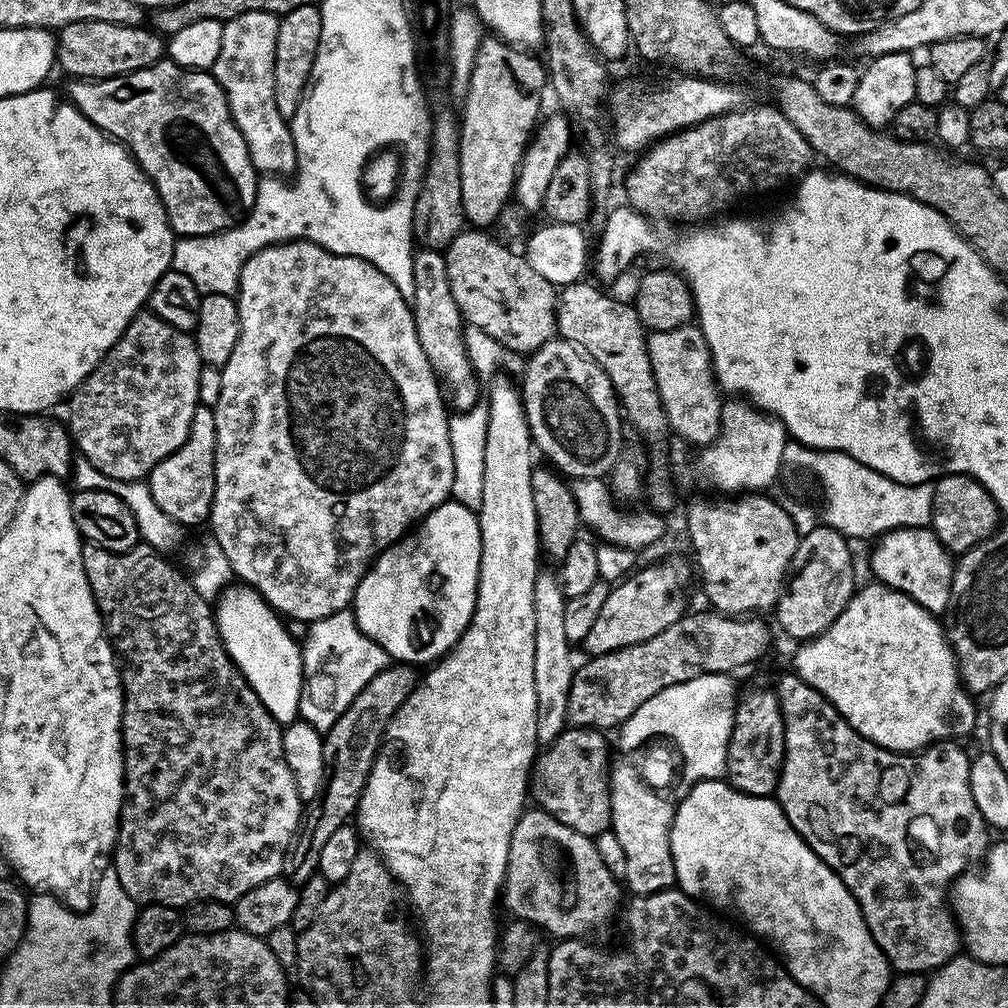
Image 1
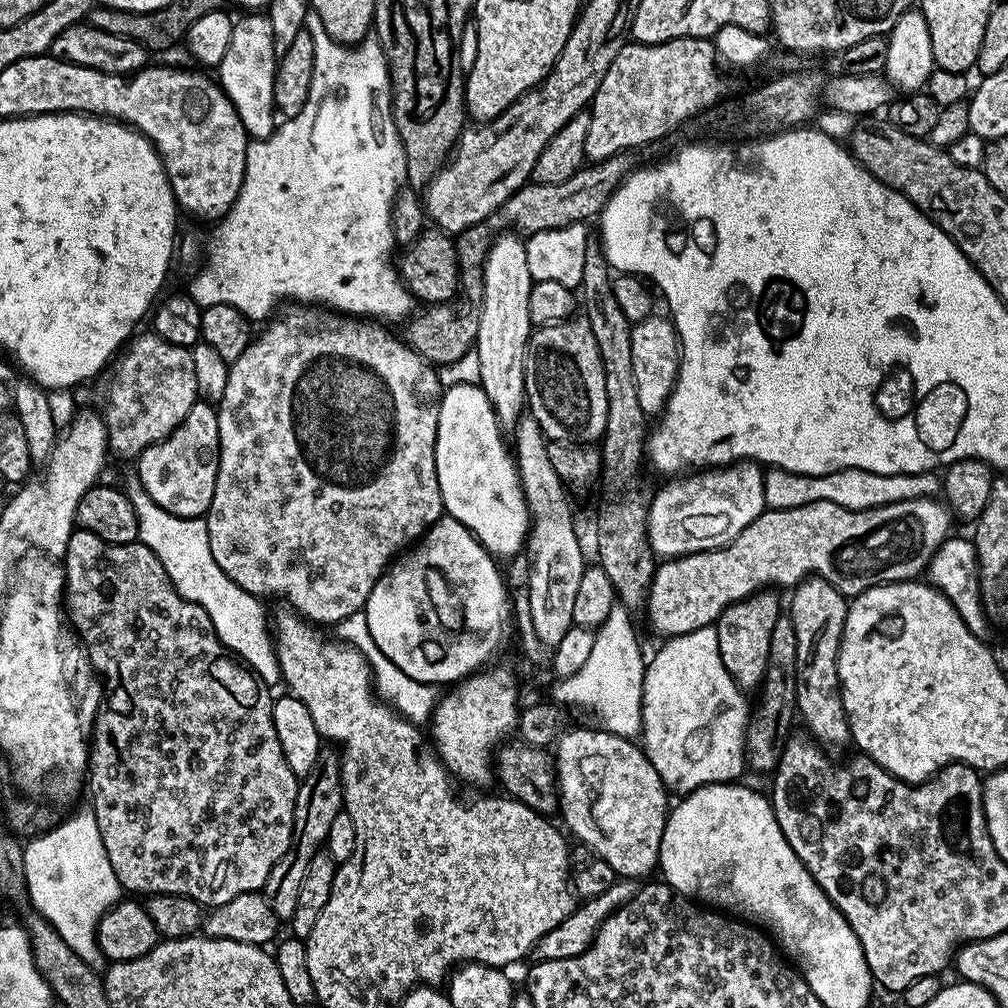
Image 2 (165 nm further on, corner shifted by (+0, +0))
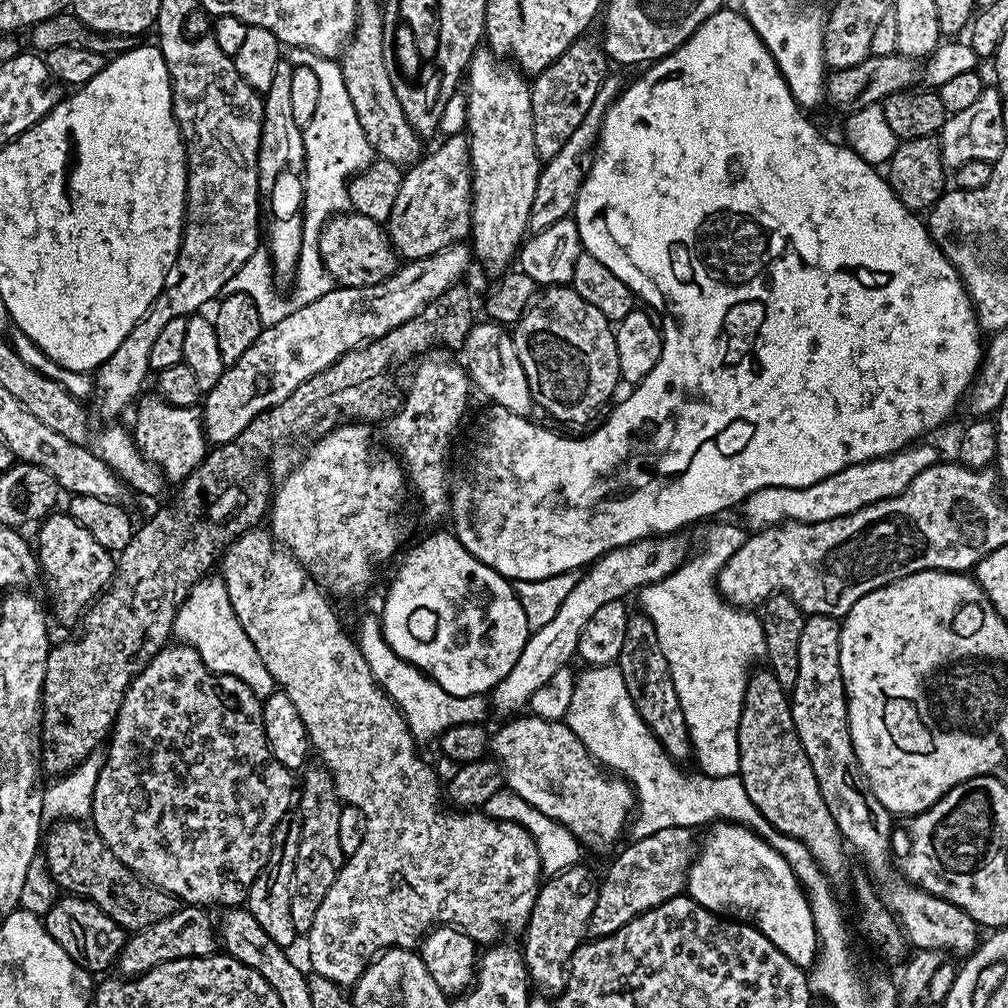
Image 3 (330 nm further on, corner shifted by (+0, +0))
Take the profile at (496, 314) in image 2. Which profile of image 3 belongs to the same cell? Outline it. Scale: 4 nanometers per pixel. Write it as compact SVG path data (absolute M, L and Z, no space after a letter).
M484 46L472 55L466 69L466 84L467 80L466 135L472 159L470 247L479 263L481 260L492 268L504 270L511 260L513 263L528 232L530 206L542 167L534 150L532 93L529 81L511 63L502 63L495 52Z

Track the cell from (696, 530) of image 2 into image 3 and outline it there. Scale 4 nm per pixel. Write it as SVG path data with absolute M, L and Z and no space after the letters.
M649 538L605 552L604 555L592 561L590 567L581 575L579 582L574 586L574 590L570 591L570 594L563 599L554 618L529 635L526 646L522 646L522 654L518 654L518 662L514 662L514 670L510 670L510 674L506 675L502 682L498 682L492 689L490 693L491 707L495 711L497 708L500 712L510 712L520 706L521 708L525 707L530 697L533 696L533 692L538 690L555 671L567 668L573 663L571 660L572 656L574 660L577 655L578 638L582 634L586 622L590 622L590 618L594 618L594 613L599 608L606 606L606 602L624 600L632 591L633 595L645 585L666 578L680 564L683 564L685 559L686 552L680 549L680 544L676 538Z

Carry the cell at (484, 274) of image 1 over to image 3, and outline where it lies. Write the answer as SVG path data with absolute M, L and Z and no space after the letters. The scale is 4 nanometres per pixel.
M348 210L324 223L320 230L320 257L333 281L342 288L374 286L395 274L398 253L381 221Z

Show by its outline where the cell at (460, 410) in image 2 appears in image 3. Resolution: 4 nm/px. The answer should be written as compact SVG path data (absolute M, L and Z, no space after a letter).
M725 6L716 12L678 50L674 50L669 56L663 56L660 60L649 63L643 69L644 72L632 85L625 87L617 96L616 101L606 110L604 120L600 124L600 135L591 157L588 174L585 176L582 186L576 195L576 207L574 209L574 219L578 226L580 243L583 251L590 253L602 266L607 266L611 272L618 274L626 286L641 301L649 304L647 307L653 313L661 312L664 315L662 320L662 335L664 337L664 349L660 355L658 366L646 374L646 378L631 389L632 392L608 417L604 424L600 424L589 436L559 436L556 432L551 432L548 428L543 428L540 424L531 424L528 416L519 416L505 408L495 406L489 407L488 421L484 424L484 441L472 452L472 485L468 488L468 480L464 476L455 477L450 488L450 517L456 523L454 535L462 542L474 558L478 558L486 566L495 568L499 576L504 576L509 582L517 580L546 579L552 575L562 574L568 571L577 571L585 566L591 565L592 561L604 555L605 552L621 548L627 544L633 544L639 540L649 538L664 538L669 534L676 534L683 524L692 524L695 520L704 520L707 516L716 516L719 512L724 512L727 508L743 505L744 499L754 490L763 488L805 488L814 482L822 482L830 478L830 474L838 474L838 470L846 470L846 466L851 464L861 464L867 460L875 460L878 456L891 456L893 452L901 452L903 448L909 447L913 442L919 441L927 432L932 432L935 428L940 428L948 420L948 415L956 408L956 403L965 399L968 388L972 385L972 380L980 368L980 362L984 358L985 345L980 344L982 329L976 320L976 310L972 306L972 299L964 289L964 284L960 281L960 276L956 268L942 254L942 250L933 244L931 236L928 234L928 225L917 213L900 201L896 196L896 191L888 183L883 175L880 176L875 167L867 164L858 153L843 143L835 144L832 140L827 140L810 121L807 120L796 99L790 94L787 82L782 78L774 58L766 50L762 38L750 26L750 22L739 11Z

